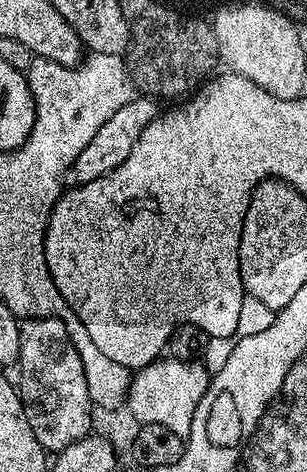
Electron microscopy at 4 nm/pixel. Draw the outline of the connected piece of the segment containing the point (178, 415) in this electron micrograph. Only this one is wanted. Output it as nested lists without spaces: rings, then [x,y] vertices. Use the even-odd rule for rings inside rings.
[[[231,339],[208,344],[207,352],[202,356],[208,371],[201,365],[201,361],[180,361],[173,358],[160,358],[144,366],[131,377],[126,407],[143,425],[146,423],[165,425],[172,432],[186,436],[192,428],[192,418],[197,410],[197,404],[208,390],[211,382],[210,373],[216,373],[224,367],[230,358],[233,345]]]

